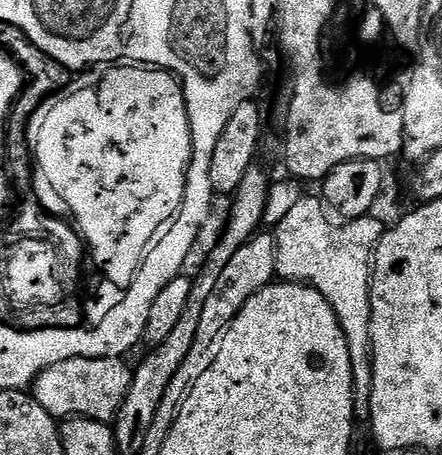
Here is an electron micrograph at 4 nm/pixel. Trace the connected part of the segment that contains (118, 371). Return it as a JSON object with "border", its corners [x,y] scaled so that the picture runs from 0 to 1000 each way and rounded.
{"border":[[[278,785],[140,791],[140,800],[122,800],[81,829],[68,864],[129,923],[210,919],[251,930],[267,897],[276,897],[276,879],[285,879],[285,862],[299,842],[301,807],[281,793]]]}

